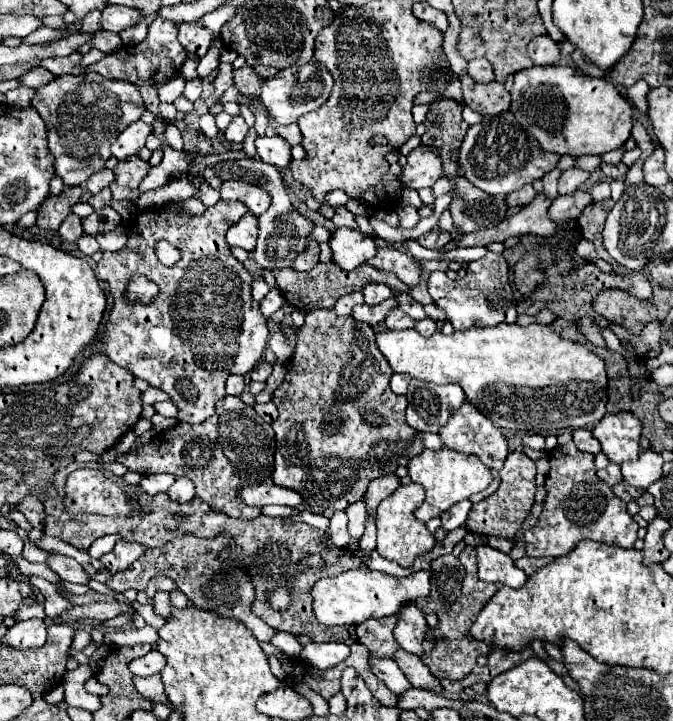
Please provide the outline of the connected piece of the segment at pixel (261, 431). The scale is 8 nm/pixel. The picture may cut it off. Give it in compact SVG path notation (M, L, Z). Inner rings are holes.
M224 396L216 402L216 412L200 424L176 424L170 430L154 434L148 444L142 444L128 456L118 456L116 462L124 464L130 472L156 474L168 472L176 478L188 476L200 500L230 518L248 520L256 516L256 508L244 504L238 490L244 484L262 484L272 478L276 440L274 430L264 422L252 406L244 404L238 396ZM250 472L250 478L246 478Z

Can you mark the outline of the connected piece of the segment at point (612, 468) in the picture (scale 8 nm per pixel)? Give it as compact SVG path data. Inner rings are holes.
M608 464L604 470L598 470L598 476L608 482L610 486L622 482L622 476L620 476L620 466L618 464Z

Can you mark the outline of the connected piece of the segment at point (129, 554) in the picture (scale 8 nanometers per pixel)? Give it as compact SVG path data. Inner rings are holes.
M118 540L114 550L100 556L100 562L112 572L120 572L120 570L126 570L134 560L138 560L142 554L144 554L144 546L136 544L136 542L126 542L126 540Z

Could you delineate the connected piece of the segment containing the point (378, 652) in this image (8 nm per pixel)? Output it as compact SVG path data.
M398 614L384 616L384 618L370 618L362 622L356 628L358 642L362 642L374 658L392 658L398 650L396 638L394 638L394 626L396 626Z

